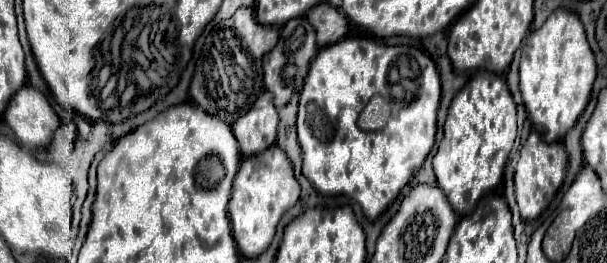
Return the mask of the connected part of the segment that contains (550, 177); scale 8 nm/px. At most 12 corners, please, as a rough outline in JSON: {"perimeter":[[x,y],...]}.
{"perimeter":[[531,132],[519,152],[515,194],[523,220],[555,198],[567,170],[561,144]]}

